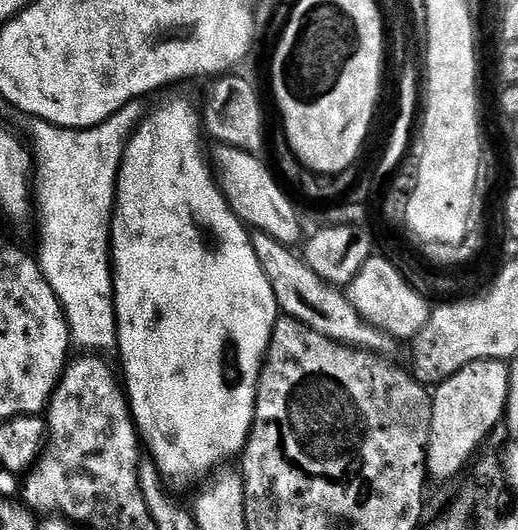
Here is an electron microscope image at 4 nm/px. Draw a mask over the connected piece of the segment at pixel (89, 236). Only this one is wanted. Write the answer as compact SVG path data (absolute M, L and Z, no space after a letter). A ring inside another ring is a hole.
M131 102L123 104L118 111L107 116L101 124L96 124L92 128L57 128L55 124L51 128L42 128L42 136L38 136L38 149L33 152L36 163L32 168L32 204L36 209L36 220L38 216L38 252L36 259L42 268L44 278L48 286L56 294L60 302L62 312L66 316L66 325L70 327L70 338L75 345L82 348L91 348L94 352L106 352L118 347L118 316L114 313L114 274L112 271L112 261L110 258L110 221L114 211L114 193L118 186L118 167L122 165L122 153L139 122L143 119L141 103Z

